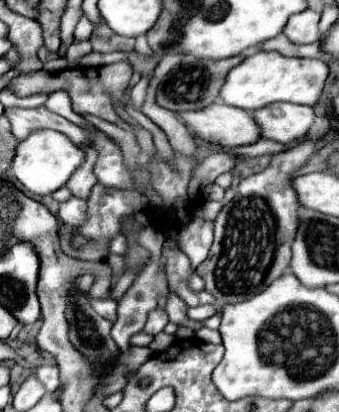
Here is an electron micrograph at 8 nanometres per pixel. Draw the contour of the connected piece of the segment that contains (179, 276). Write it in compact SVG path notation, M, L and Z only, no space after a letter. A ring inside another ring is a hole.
M164 249L164 257L166 257L166 275L168 275L170 293L176 293L184 303L194 301L194 303L186 303L188 307L196 307L196 305L202 305L202 303L216 303L212 293L192 291L188 287L188 279L192 277L194 269L190 267L190 261L182 251Z

